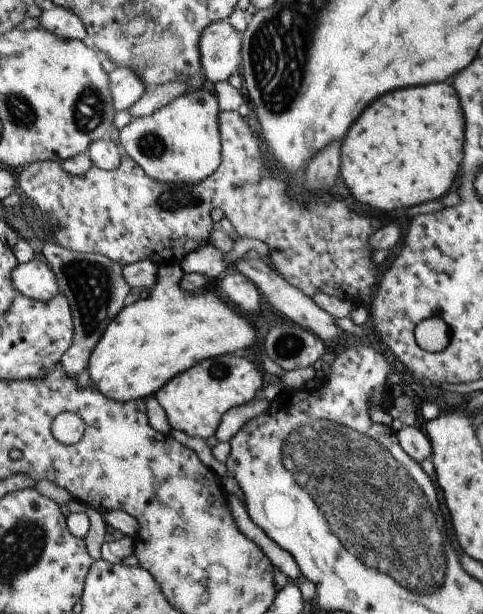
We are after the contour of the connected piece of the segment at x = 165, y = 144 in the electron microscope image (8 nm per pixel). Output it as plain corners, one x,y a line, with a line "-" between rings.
206,85
176,97
152,114
133,118
115,138
122,152
130,155
150,178
163,183
196,184
221,165
220,112
217,96

